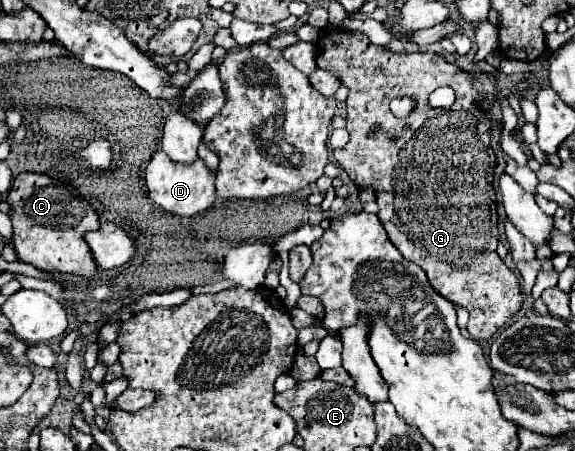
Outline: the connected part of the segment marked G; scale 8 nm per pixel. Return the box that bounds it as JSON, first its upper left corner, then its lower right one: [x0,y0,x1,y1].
[317,30,521,338]

